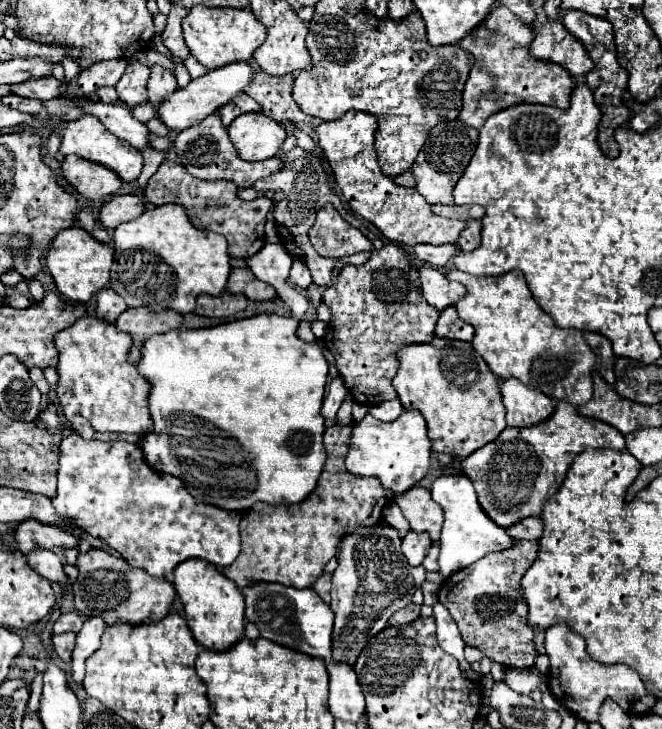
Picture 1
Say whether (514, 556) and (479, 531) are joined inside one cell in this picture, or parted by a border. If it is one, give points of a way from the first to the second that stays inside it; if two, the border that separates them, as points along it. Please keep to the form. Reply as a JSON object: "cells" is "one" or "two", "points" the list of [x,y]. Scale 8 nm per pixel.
{"cells":"two","points":[[449,577],[453,573],[458,573],[461,569],[466,569],[469,565],[475,564],[487,553],[508,548],[508,546],[512,545],[512,538]]}

